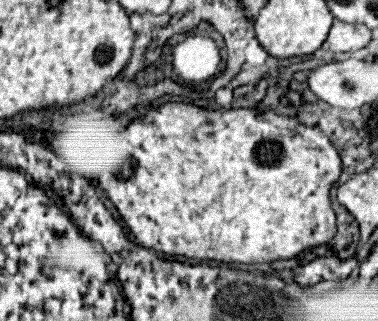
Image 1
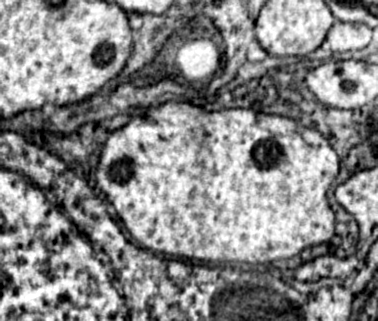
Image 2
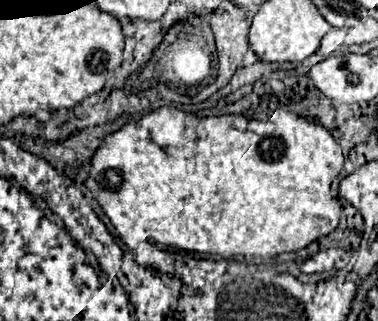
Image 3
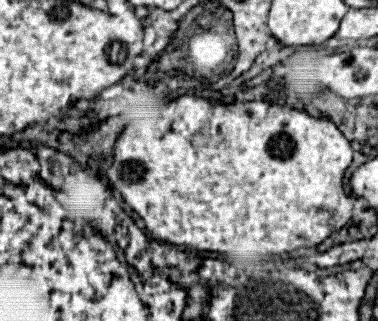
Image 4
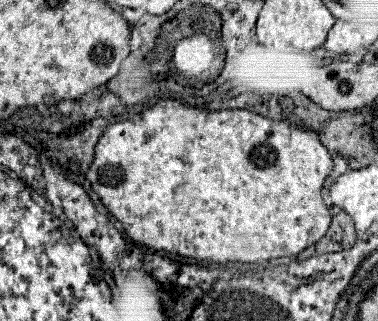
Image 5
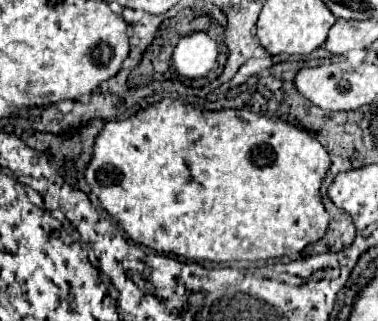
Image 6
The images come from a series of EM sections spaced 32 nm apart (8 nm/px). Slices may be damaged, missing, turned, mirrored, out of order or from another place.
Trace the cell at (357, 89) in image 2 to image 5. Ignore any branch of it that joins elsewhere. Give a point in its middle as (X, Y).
(342, 86)

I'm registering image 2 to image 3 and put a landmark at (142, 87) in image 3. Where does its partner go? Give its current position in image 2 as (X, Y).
(148, 80)

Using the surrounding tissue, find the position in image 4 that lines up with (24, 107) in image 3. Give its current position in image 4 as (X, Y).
(38, 114)

